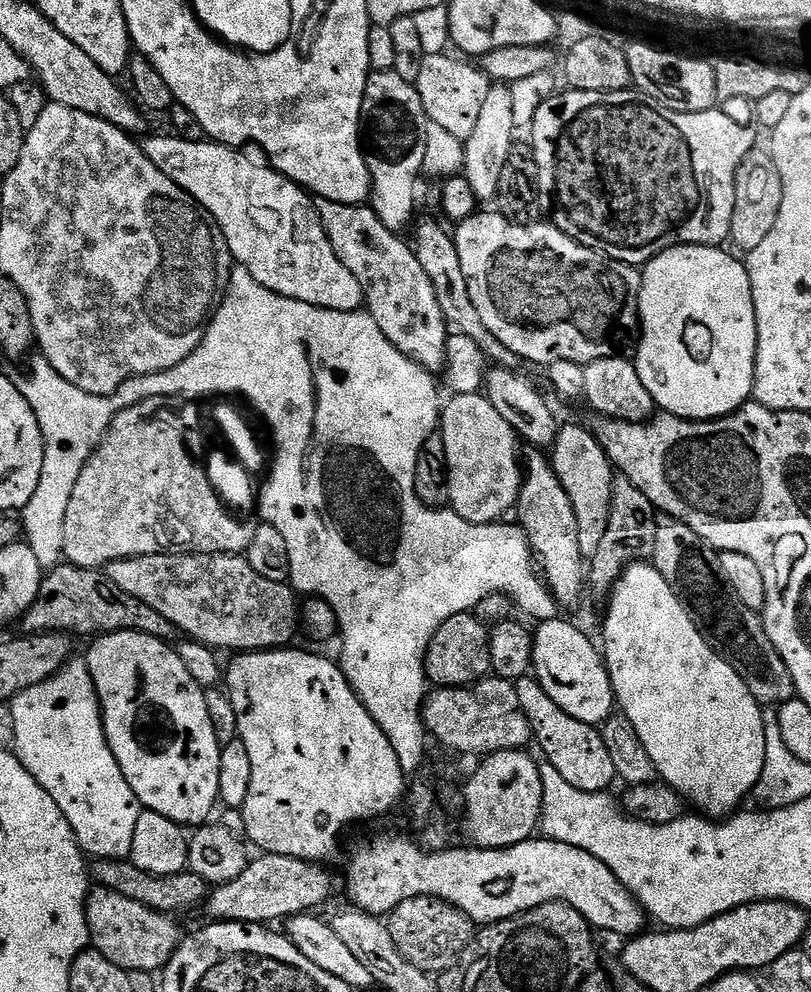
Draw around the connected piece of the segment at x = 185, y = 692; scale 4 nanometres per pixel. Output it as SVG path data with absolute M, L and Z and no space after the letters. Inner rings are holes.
M106 632L95 637L89 644L92 645L88 648L86 663L90 678L96 687L96 697L100 700L100 717L104 719L104 733L114 758L118 758L118 766L122 766L122 774L126 778L126 782L130 782L130 790L134 790L134 794L138 798L141 809L154 814L162 814L162 818L170 818L175 824L181 826L189 826L188 824L192 824L191 826L207 825L213 819L212 811L218 808L220 798L218 778L222 766L222 758L220 757L222 745L218 742L214 725L210 720L205 689L201 688L198 682L194 682L194 678L190 678L190 670L186 670L186 666L182 663L182 658L177 654L175 647L171 643L154 638L150 634Z

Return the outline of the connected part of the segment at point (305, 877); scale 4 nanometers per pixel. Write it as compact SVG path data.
M282 854L257 855L238 878L225 884L215 885L206 897L206 909L213 921L231 922L233 924L263 924L271 925L271 920L287 921L293 916L303 916L309 910L316 910L319 904L324 904L332 896L332 876L324 869L323 863L315 860L299 860Z

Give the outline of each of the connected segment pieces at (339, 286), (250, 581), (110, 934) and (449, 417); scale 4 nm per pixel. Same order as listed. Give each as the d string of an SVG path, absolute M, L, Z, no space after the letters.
M175 134L169 136L152 136L143 141L142 147L146 158L170 177L182 191L188 192L212 216L226 238L226 246L232 251L232 259L241 268L245 268L266 290L274 290L279 296L294 298L298 302L310 302L310 306L322 306L326 310L358 312L365 307L364 291L342 266L326 230L316 217L314 200L300 185L286 178L281 172L267 163L259 164L243 151L228 148L225 144L201 142L199 140L182 140Z
M161 554L158 556L135 556L134 558L110 562L106 565L106 571L110 582L114 582L114 586L122 586L122 590L126 590L126 594L134 594L134 598L138 598L138 602L146 602L146 606L158 610L158 614L162 614L162 618L166 618L176 627L177 633L183 634L187 639L197 640L199 644L204 644L206 647L213 650L229 648L232 654L258 652L270 648L282 648L291 645L293 641L295 641L292 639L296 636L296 628L298 632L297 593L293 591L288 584L270 582L270 578L262 578L262 574L257 574L254 570L254 566L250 566L250 562L243 555L223 556L222 554L214 554L213 556L173 556L171 554Z
M93 887L84 909L91 947L124 972L159 973L180 945L182 931L171 915L150 910L142 902L134 902L134 898L122 898L109 888Z
M471 392L470 394L455 394L451 397L452 401L443 405L440 413L440 423L438 425L438 435L440 441L444 443L444 467L448 474L448 504L451 511L459 514L462 518L466 518L466 522L474 522L475 524L494 524L505 519L507 512L511 513L516 507L516 499L520 497L520 485L522 483L522 452L520 456L520 448L518 445L518 437L514 429L511 428L509 422L494 410L488 398L480 392Z

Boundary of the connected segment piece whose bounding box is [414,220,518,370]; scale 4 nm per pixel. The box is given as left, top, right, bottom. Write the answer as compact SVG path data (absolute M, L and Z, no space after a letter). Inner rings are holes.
M424 220L418 224L415 225L417 228L414 251L418 262L422 262L422 270L426 270L426 278L430 278L430 286L434 286L438 306L442 306L444 321L449 329L473 340L493 365L515 369L518 364L516 357L510 350L506 350L506 346L502 346L502 342L498 342L498 338L494 338L494 334L490 334L490 330L486 330L486 326L482 326L482 317L474 307L474 302L470 302L470 290L466 286L466 278L462 278L462 261L458 259L453 233L449 229L447 232L436 220Z

